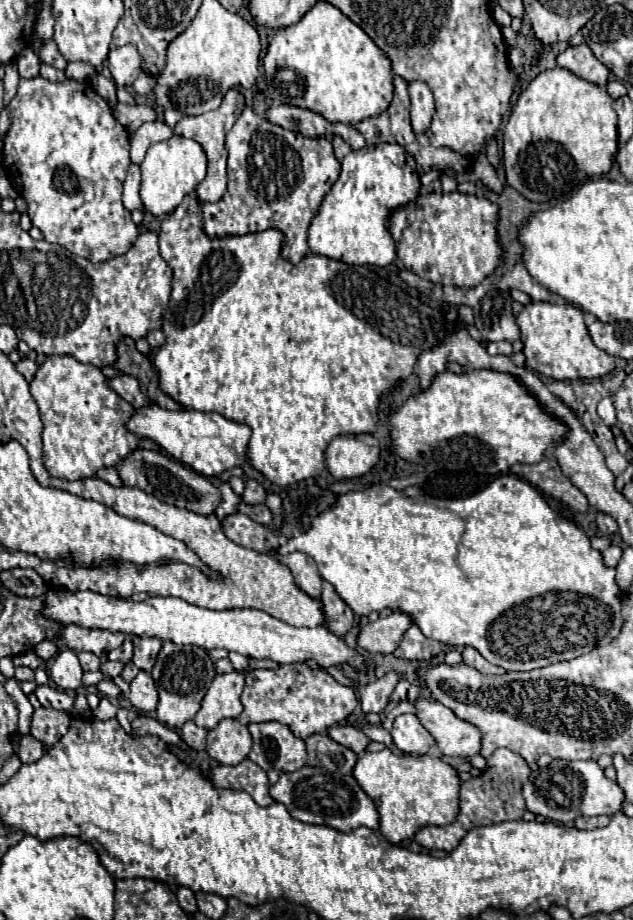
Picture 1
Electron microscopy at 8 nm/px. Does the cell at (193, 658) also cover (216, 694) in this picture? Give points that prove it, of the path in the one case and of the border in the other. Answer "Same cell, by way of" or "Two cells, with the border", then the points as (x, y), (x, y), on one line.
Two cells, with the border (193, 720), (195, 718), (195, 715), (199, 712), (199, 709), (201, 708), (203, 697), (205, 697), (207, 689), (211, 684), (211, 681), (218, 674)

